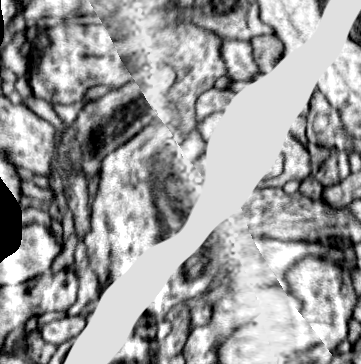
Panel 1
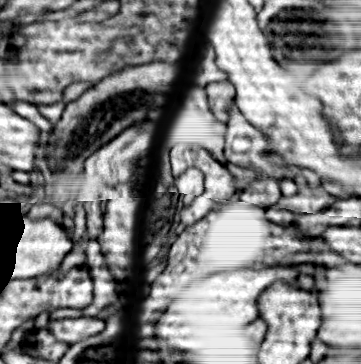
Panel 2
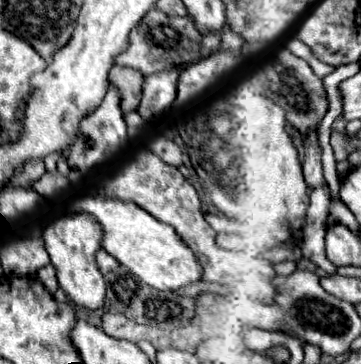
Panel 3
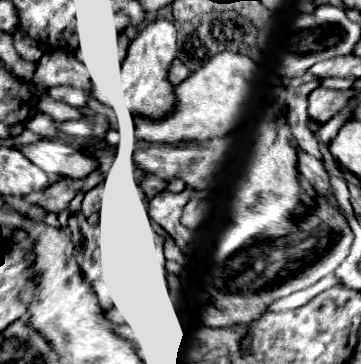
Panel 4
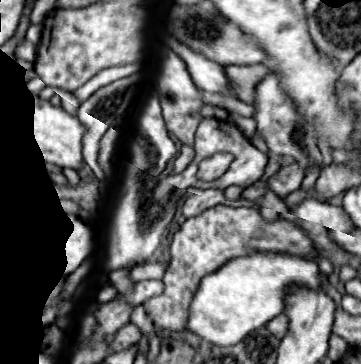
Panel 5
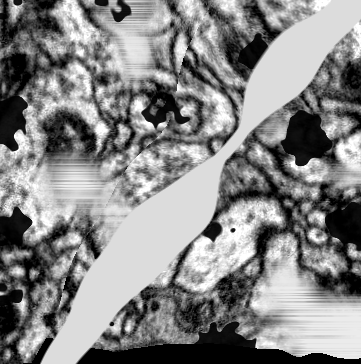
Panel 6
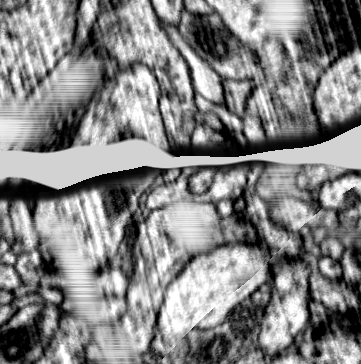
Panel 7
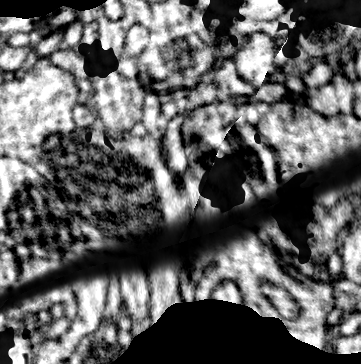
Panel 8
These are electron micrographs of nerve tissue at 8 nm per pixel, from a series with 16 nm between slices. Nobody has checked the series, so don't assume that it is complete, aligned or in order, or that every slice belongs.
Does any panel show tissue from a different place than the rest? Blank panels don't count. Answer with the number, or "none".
8

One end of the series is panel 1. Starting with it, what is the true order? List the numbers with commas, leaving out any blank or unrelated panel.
1, 2, 3, 4, 5, 6, 7

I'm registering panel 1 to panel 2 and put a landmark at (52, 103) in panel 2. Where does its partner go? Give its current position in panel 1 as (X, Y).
(69, 103)

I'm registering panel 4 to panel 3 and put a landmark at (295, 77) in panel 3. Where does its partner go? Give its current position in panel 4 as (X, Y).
(306, 268)

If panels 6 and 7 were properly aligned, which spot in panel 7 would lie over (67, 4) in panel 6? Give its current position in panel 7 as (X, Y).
(140, 6)

